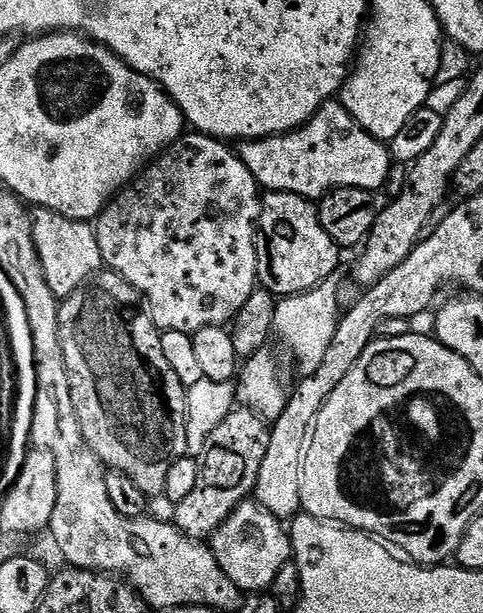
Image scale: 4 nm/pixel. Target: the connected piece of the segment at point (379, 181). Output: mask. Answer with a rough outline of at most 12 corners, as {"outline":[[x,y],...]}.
{"outline":[[340,101],[237,153],[259,188],[381,192],[390,148]]}

